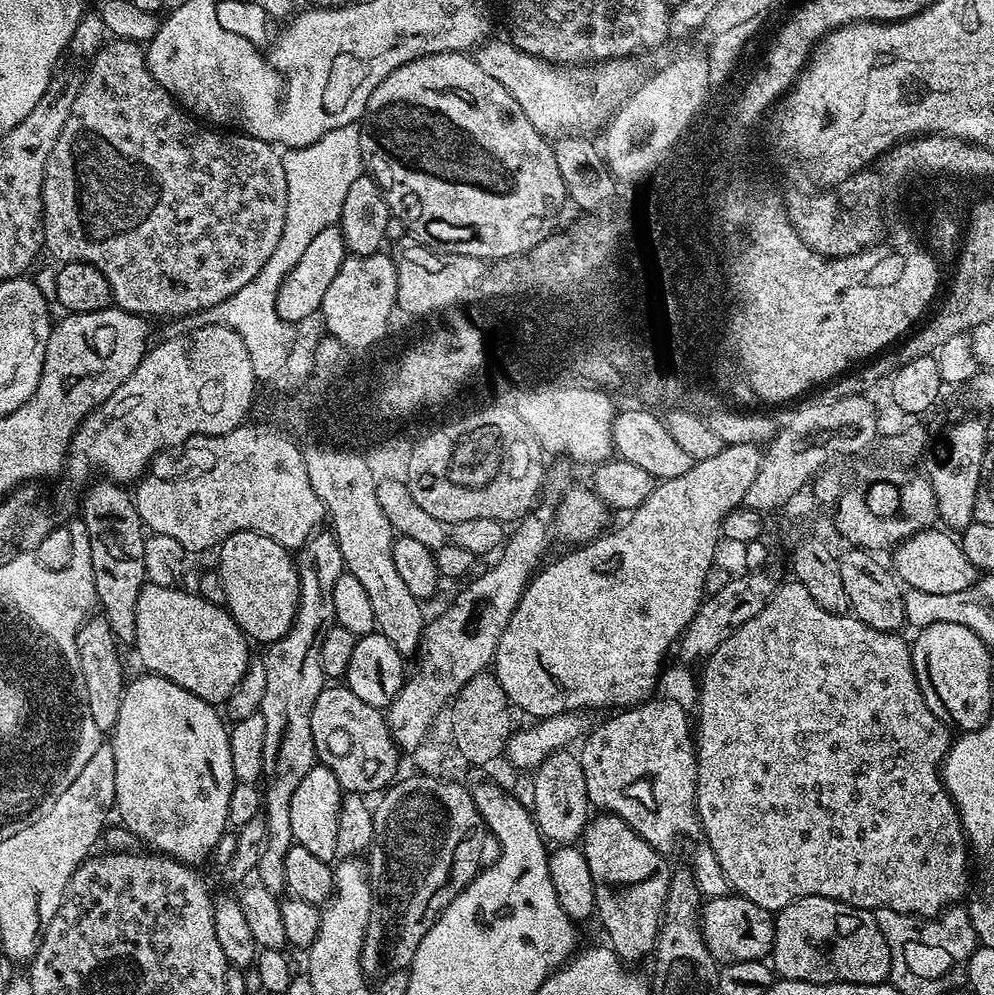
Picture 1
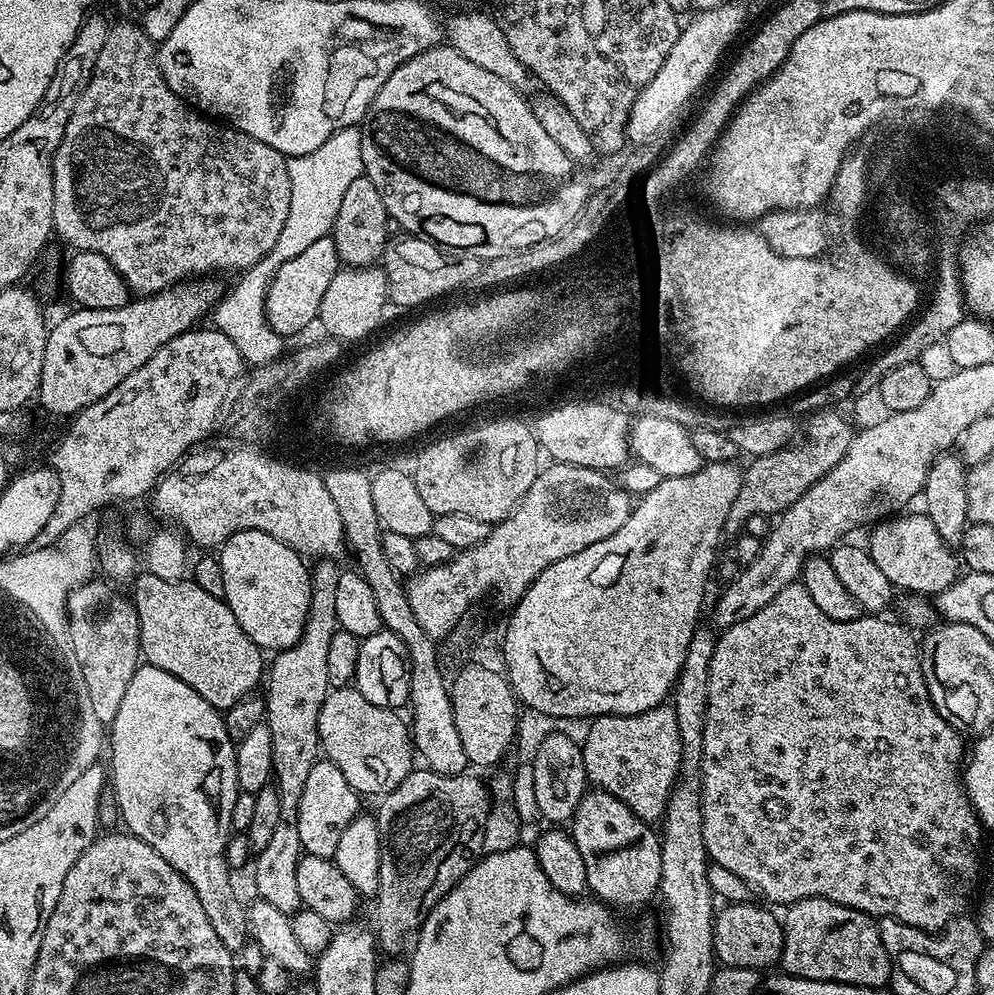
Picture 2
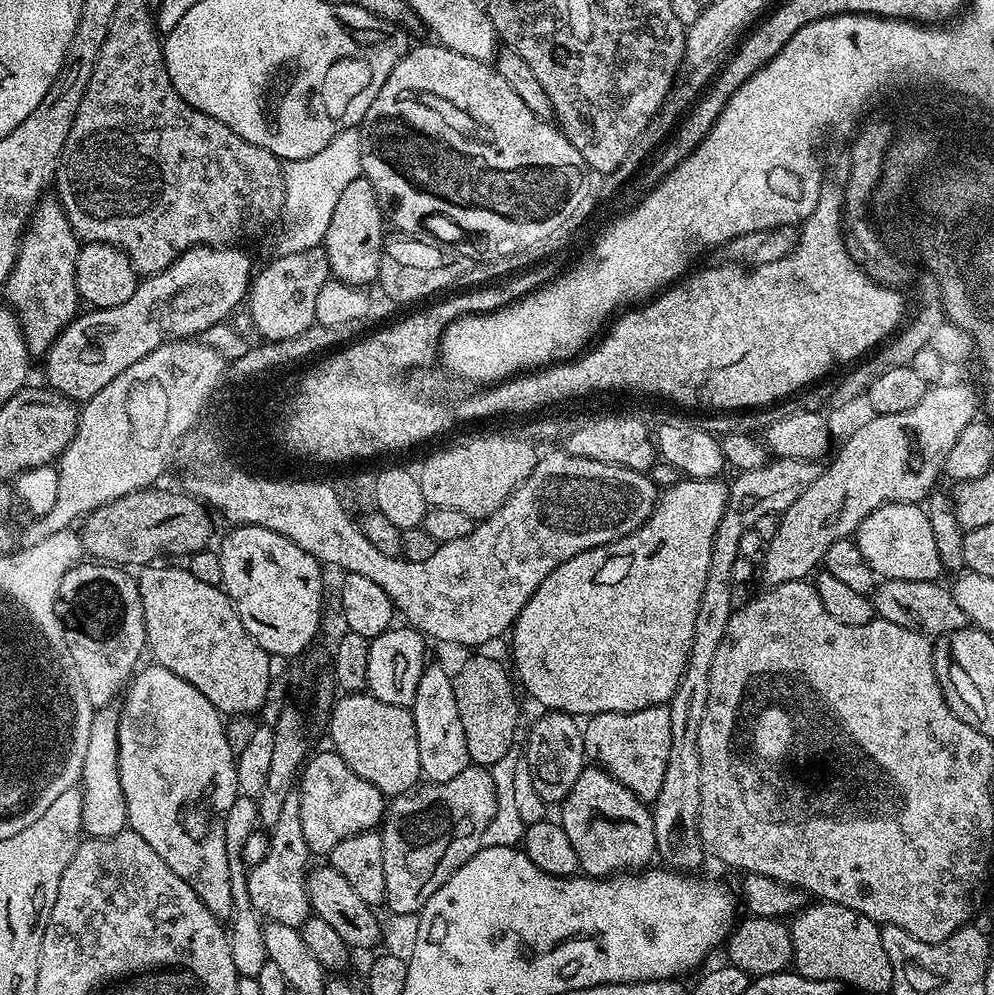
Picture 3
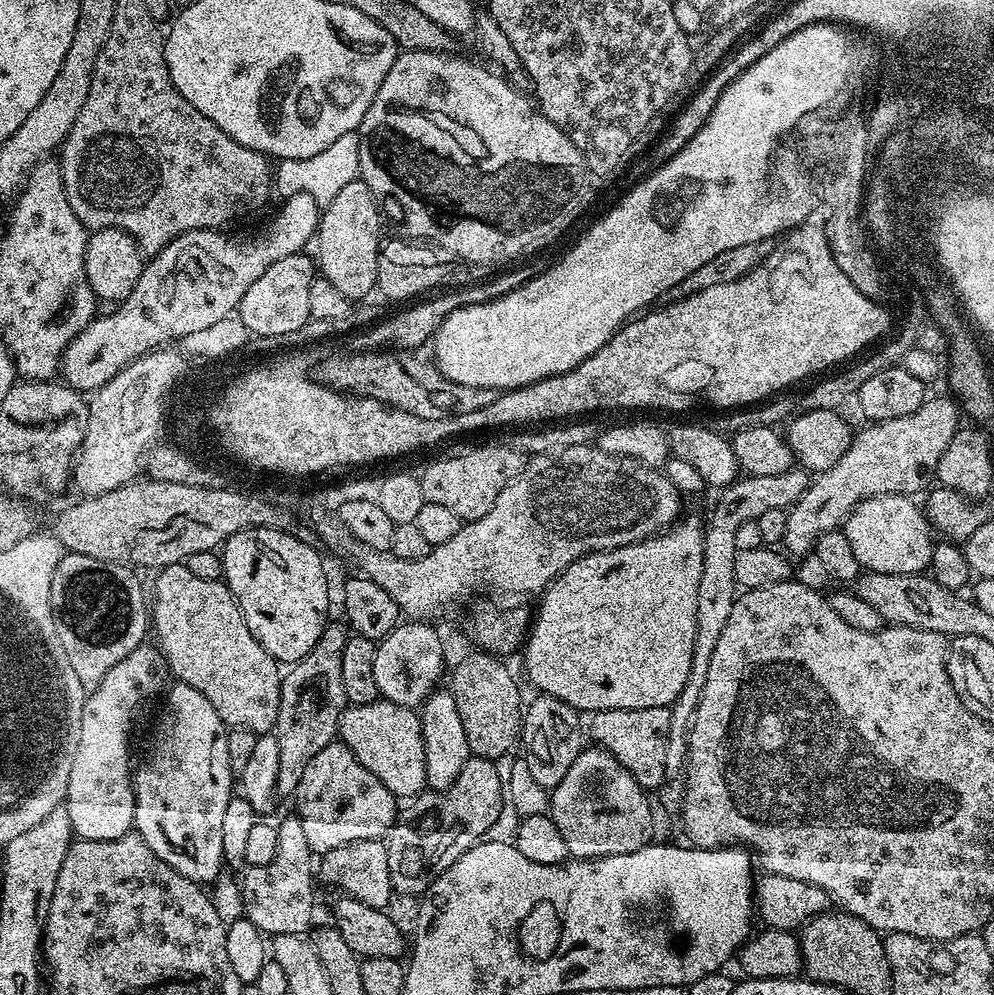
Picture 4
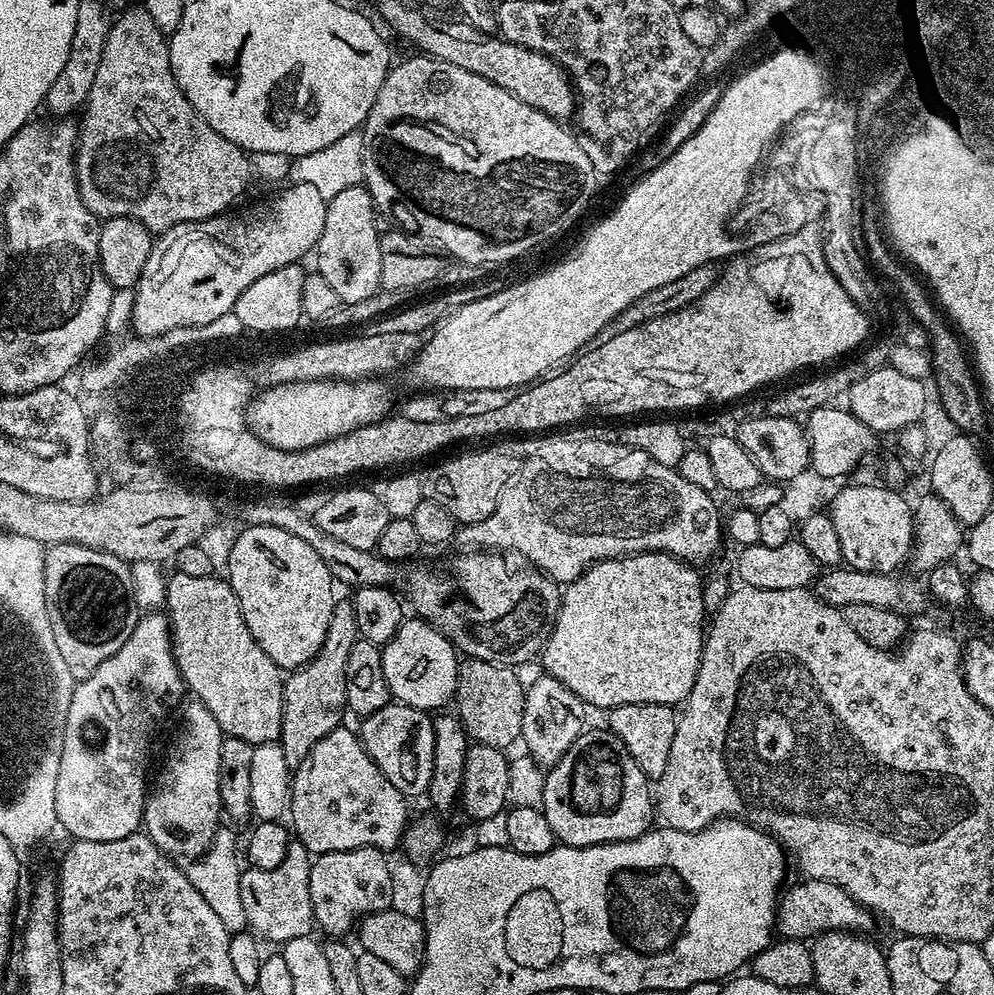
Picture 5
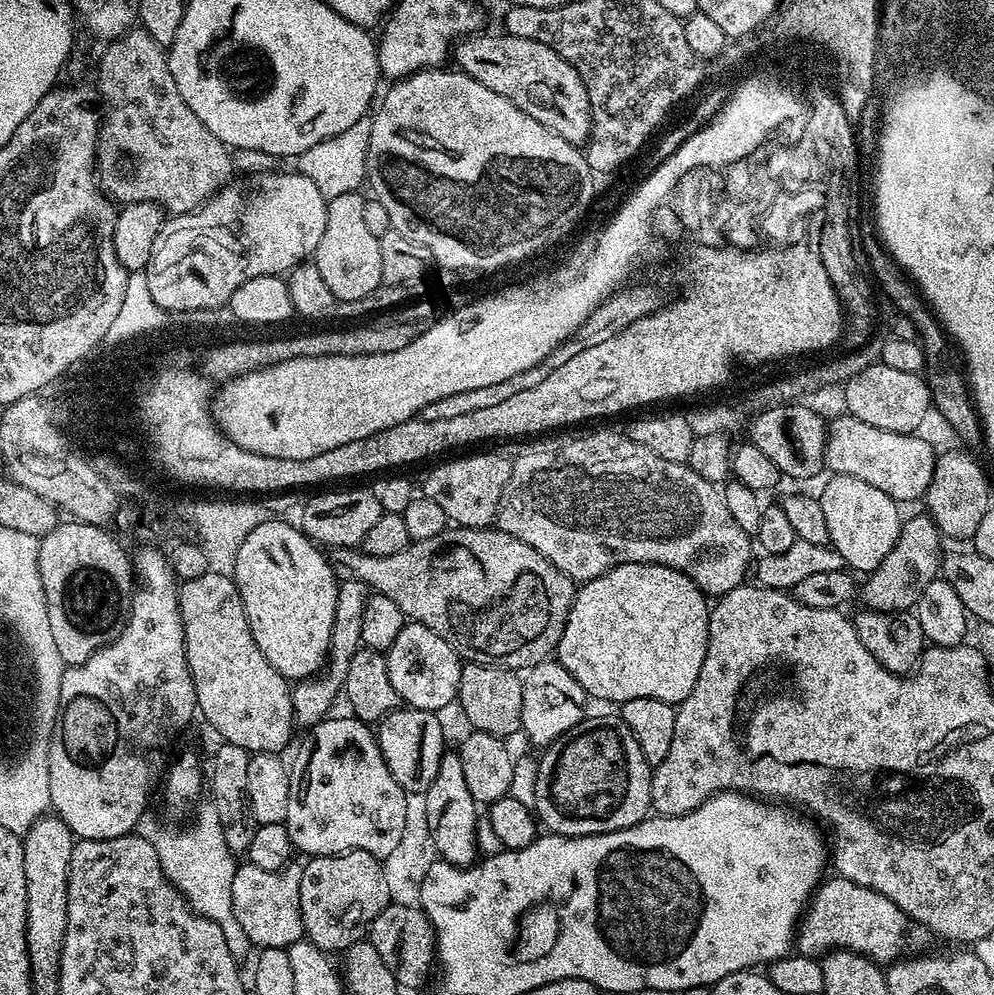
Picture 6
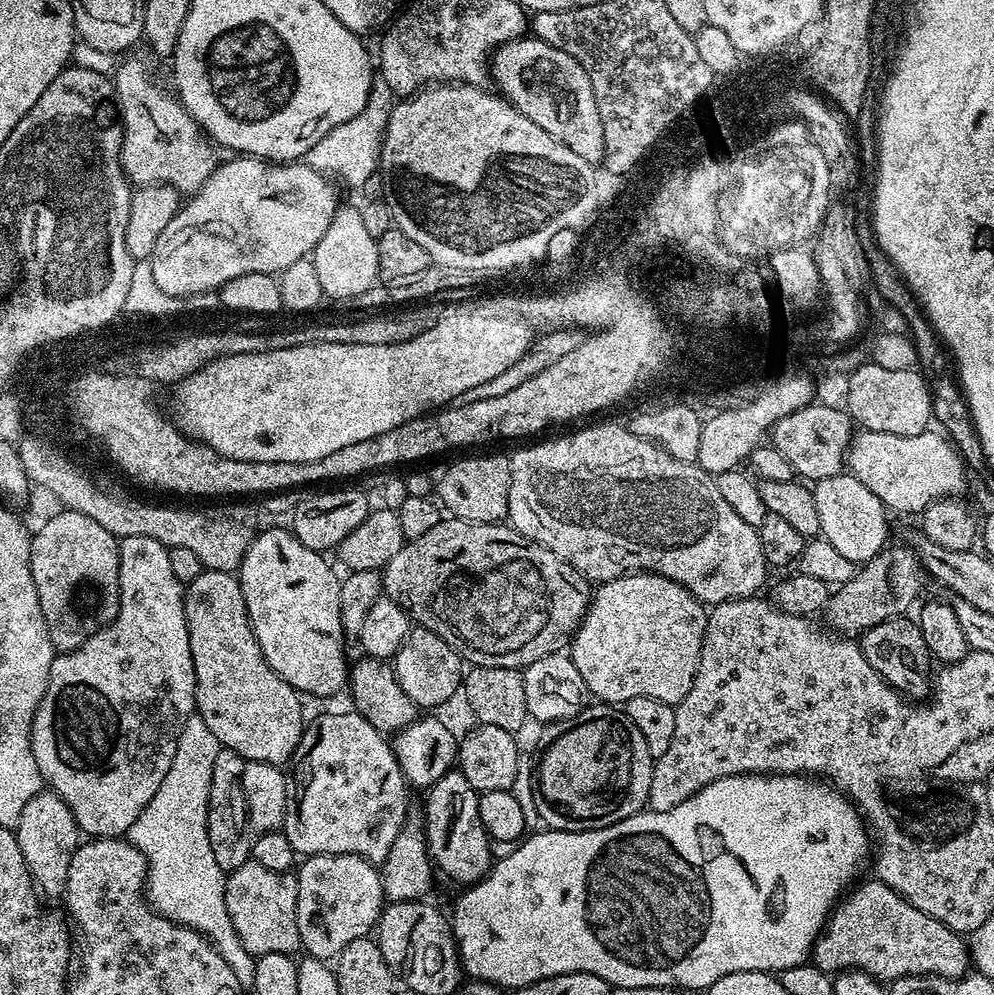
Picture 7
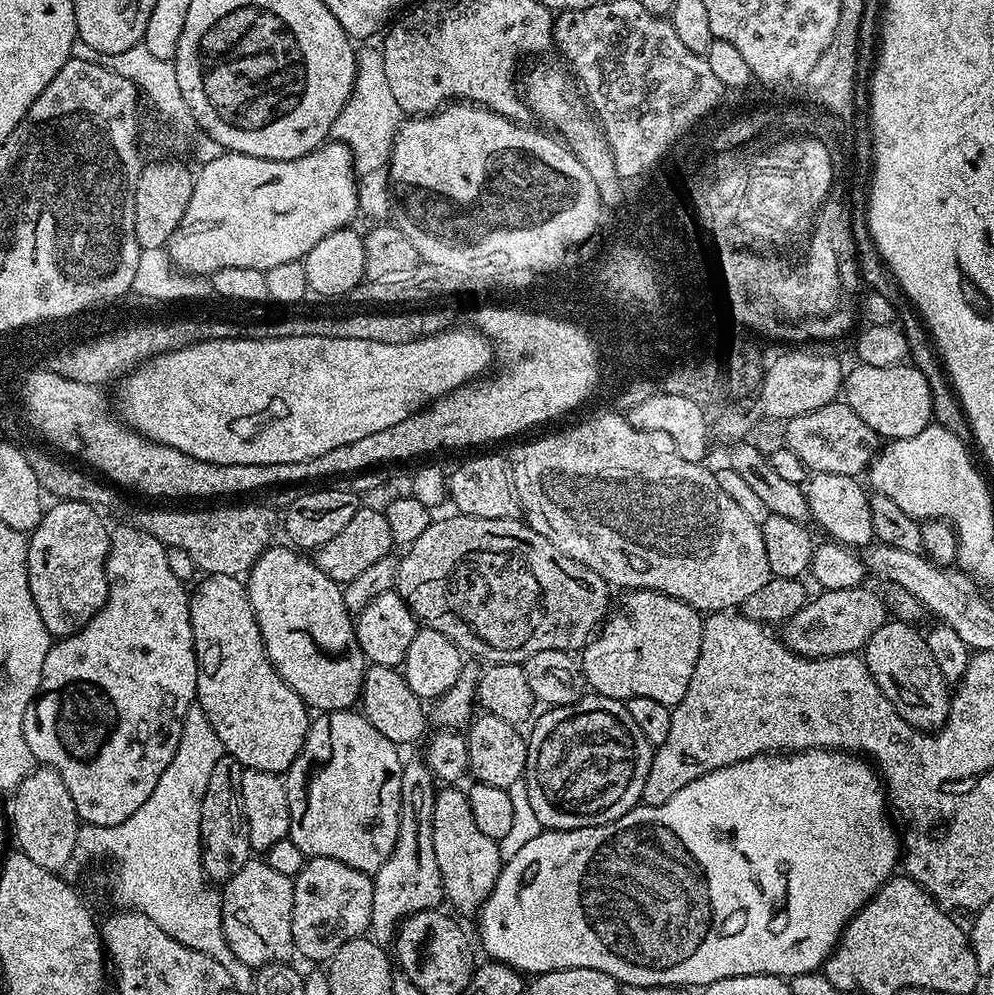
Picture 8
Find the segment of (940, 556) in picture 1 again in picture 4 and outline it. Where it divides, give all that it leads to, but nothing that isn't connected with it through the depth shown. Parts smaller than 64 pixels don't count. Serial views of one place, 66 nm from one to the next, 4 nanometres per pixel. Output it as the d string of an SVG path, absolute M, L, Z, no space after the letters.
M886 494L871 496L857 504L842 525L842 531L858 558L861 569L882 574L923 573L931 565L933 529L927 515L912 496Z

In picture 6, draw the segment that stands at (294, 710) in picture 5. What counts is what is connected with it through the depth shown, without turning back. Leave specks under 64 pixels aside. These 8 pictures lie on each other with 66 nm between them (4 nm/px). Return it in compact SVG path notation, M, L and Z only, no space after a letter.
M340 580L339 586L338 602L334 602L334 626L330 626L328 659L319 674L299 681L292 688L292 718L299 727L301 724L301 729L304 730L325 719L333 711L332 703L335 702L336 696L338 700L341 695L346 670L350 670L350 662L362 646L362 614L366 614L370 590L362 582L353 580Z

